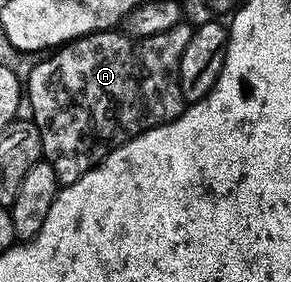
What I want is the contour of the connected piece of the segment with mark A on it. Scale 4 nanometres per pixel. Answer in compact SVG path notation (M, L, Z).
M181 22L170 26L170 30L162 30L162 34L142 36L139 38L133 38L120 30L92 32L88 36L80 36L76 40L70 40L67 44L60 45L51 54L40 58L45 58L45 60L35 61L31 65L29 76L26 79L26 99L30 102L30 106L33 107L31 119L38 126L40 151L43 159L56 171L57 181L61 185L73 184L78 178L82 178L82 174L86 174L96 164L101 164L106 158L106 154L110 154L118 146L130 142L130 138L134 138L138 134L142 134L151 128L168 124L171 120L177 120L184 112L186 101L180 89L180 63L182 62L182 50L186 50L186 42L190 42L193 31L193 25L190 26L187 22Z

